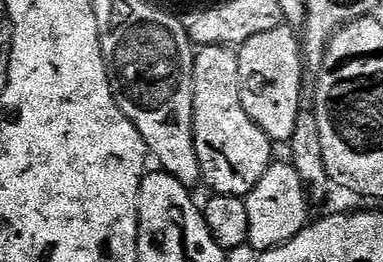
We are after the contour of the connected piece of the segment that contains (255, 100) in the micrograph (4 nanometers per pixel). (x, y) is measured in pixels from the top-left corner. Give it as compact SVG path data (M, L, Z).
M283 24L275 31L254 35L237 49L239 87L243 95L243 111L274 143L289 143L295 134L295 123L301 107L301 91L307 70L302 60L302 38Z

